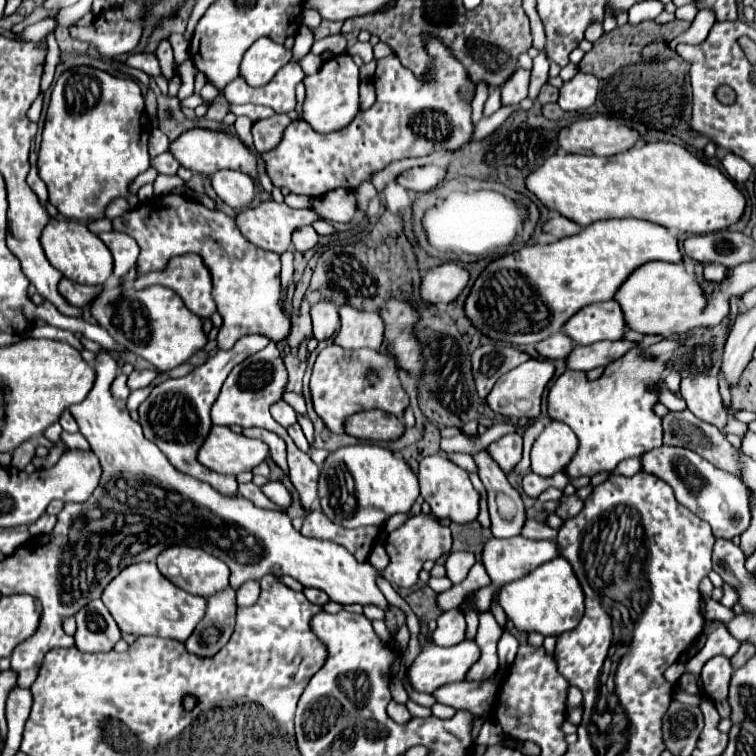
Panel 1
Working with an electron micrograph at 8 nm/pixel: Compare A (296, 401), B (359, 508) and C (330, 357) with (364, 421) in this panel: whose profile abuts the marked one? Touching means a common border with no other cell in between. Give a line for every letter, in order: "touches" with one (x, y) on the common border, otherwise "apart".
A: apart
B: touches (372, 442)
C: touches (370, 410)

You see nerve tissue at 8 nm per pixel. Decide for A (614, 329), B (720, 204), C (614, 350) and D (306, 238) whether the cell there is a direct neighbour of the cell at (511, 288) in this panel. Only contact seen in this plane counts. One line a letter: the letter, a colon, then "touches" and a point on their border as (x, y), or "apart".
A: touches (586, 306)
B: touches (635, 218)
C: apart
D: apart

